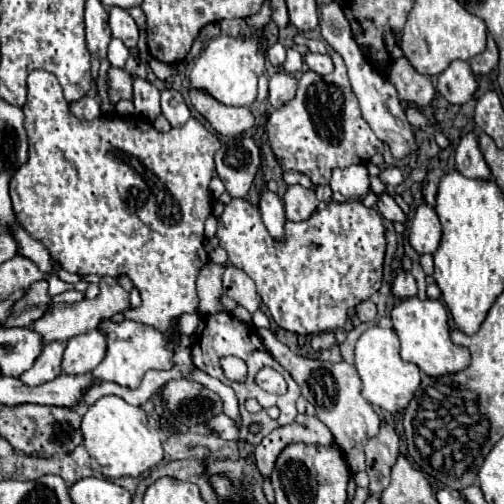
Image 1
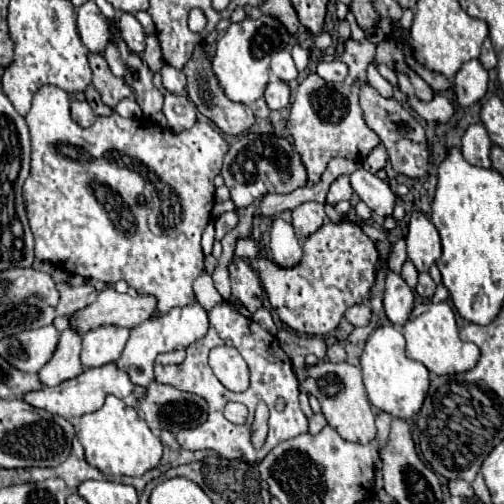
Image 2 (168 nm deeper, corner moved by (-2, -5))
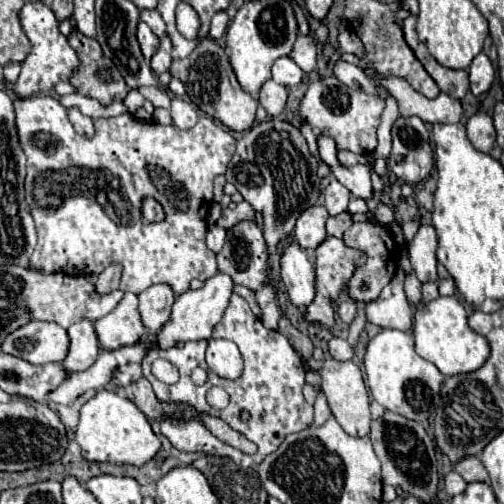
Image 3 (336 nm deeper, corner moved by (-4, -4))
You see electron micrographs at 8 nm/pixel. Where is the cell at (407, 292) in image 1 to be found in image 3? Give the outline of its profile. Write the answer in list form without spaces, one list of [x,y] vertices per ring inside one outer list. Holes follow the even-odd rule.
[[[399,268],[391,282],[381,290],[379,298],[367,304],[367,320],[381,328],[397,328],[397,330],[411,330],[413,310],[407,302],[403,290],[405,272]]]

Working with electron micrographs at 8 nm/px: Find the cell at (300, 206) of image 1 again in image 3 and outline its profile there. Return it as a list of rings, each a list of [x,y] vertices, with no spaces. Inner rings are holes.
[[[315,204],[309,210],[303,210],[297,226],[295,226],[295,240],[303,250],[317,248],[325,238],[325,220],[329,218],[323,204]]]

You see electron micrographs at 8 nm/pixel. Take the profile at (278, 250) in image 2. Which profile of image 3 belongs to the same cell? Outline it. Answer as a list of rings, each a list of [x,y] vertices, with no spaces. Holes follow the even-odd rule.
[[[291,242],[281,254],[281,280],[289,292],[293,306],[305,308],[315,296],[315,274],[307,254]]]

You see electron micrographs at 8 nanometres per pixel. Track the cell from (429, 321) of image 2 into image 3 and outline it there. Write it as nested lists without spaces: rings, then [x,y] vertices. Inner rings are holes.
[[[439,296],[433,302],[419,304],[415,308],[413,334],[415,334],[415,352],[421,358],[435,364],[443,376],[473,372],[481,368],[483,362],[489,358],[487,340],[467,326],[467,312],[455,296],[447,296],[447,298]]]

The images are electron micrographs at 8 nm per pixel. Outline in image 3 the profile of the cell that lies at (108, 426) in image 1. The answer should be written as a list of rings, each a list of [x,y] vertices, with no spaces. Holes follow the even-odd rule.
[[[97,390],[95,396],[83,404],[75,434],[81,446],[83,458],[91,462],[143,466],[161,448],[161,440],[151,430],[151,424],[147,422],[145,414],[139,412],[139,408],[131,400],[119,396],[113,390]]]

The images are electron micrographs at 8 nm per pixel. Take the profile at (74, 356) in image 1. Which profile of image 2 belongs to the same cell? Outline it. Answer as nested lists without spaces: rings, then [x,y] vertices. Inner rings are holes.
[[[101,325],[83,335],[81,363],[85,367],[101,367],[105,363],[117,361],[127,343],[129,329],[115,325]]]

